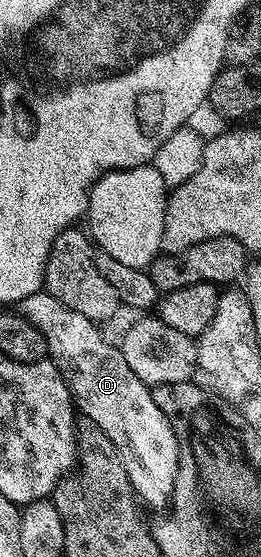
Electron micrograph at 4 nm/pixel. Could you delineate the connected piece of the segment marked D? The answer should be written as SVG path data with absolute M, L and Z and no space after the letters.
M52 294L25 296L17 304L17 312L45 336L50 361L63 374L82 417L97 424L121 452L131 487L142 505L166 507L179 471L177 436L171 421L151 395L151 387L125 364L122 349L116 343L114 346L89 316L65 308Z

